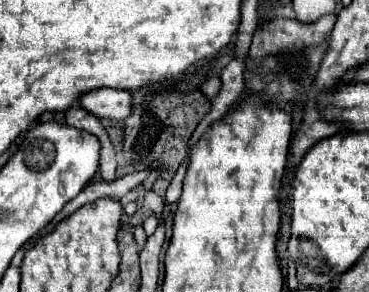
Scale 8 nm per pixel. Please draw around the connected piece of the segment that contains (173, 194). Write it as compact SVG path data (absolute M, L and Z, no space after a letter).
M183 161L183 165L177 169L177 173L175 173L175 177L173 177L171 185L167 187L167 193L165 193L165 207L173 205L173 203L179 199L179 195L181 195L181 187L183 187L183 175L185 175L185 167L187 167L187 161Z

